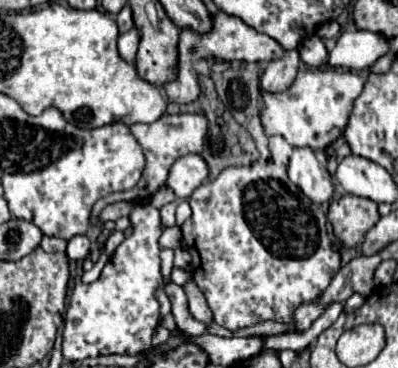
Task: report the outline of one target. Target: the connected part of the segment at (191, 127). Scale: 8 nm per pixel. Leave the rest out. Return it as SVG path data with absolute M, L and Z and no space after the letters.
M165 114L159 120L151 122L151 124L133 124L131 126L131 134L137 138L139 146L143 148L147 166L143 170L141 180L135 184L135 188L127 190L127 192L113 192L105 198L101 198L95 206L93 206L93 214L99 216L99 212L107 206L107 204L115 204L115 202L135 202L135 204L149 204L151 198L167 184L167 174L171 170L171 166L175 164L177 158L181 158L183 154L201 154L203 146L205 146L205 138L207 138L207 118L203 114Z

